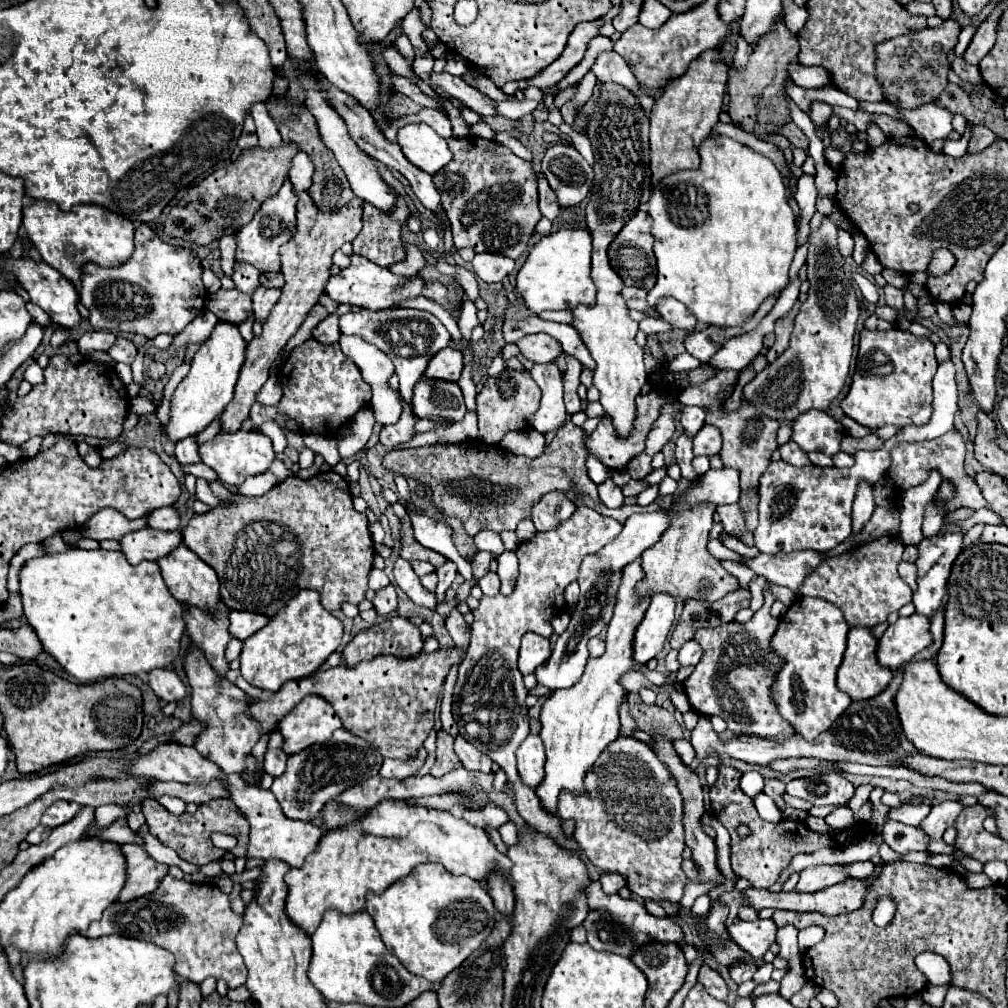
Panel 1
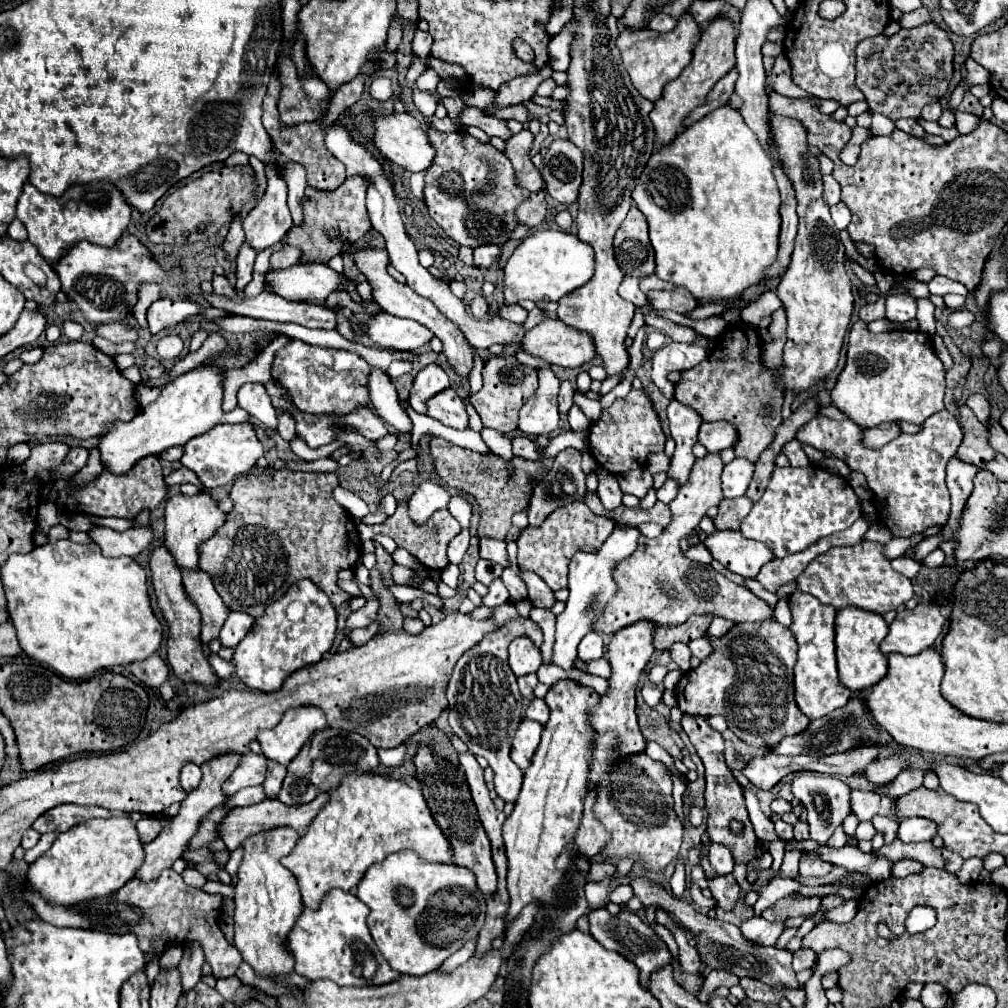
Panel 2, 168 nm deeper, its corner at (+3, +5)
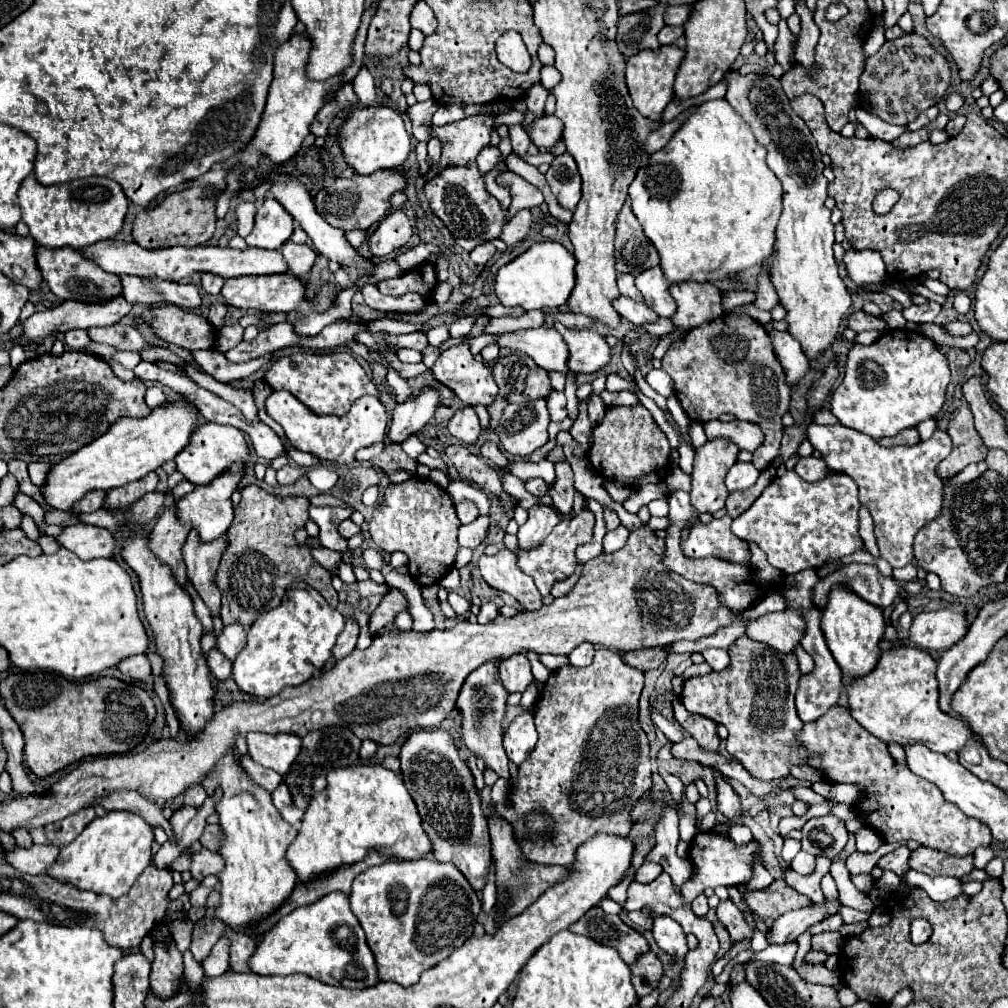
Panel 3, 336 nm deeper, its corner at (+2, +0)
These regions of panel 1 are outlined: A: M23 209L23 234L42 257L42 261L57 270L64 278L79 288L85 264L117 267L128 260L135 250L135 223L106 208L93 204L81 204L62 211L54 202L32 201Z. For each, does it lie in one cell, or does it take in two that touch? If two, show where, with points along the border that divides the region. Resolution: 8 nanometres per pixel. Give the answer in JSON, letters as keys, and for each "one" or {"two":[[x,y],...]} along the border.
{"A":"one"}

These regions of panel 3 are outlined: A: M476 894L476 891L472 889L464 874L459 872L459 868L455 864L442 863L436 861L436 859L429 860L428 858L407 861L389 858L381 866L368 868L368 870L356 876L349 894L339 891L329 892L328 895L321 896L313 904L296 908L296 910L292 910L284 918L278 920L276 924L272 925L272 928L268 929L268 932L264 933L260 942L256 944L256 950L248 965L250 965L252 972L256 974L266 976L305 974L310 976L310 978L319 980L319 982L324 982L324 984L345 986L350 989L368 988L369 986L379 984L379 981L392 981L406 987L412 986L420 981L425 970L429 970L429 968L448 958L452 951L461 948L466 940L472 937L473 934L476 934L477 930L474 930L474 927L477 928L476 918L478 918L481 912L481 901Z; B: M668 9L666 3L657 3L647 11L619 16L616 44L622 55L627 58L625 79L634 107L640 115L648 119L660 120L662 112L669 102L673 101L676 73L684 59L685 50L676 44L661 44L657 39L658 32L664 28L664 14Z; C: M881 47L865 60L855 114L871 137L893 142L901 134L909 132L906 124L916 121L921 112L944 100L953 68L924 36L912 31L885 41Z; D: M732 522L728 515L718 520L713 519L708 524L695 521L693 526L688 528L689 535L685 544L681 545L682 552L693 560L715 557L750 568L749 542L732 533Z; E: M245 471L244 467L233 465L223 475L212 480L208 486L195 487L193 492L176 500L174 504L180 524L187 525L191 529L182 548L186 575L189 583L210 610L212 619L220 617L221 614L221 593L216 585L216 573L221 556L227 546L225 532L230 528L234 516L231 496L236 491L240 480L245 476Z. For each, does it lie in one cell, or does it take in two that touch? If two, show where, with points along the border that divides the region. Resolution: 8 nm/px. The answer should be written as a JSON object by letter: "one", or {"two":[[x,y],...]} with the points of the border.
{"A":{"two":[[349,894],[348,899],[351,911],[359,923],[369,949],[373,953],[379,980]]},"B":{"two":[[660,46],[646,48],[627,58]]},"C":{"two":[[857,107],[863,107],[889,123],[904,125]]},"D":"one","E":{"two":[[191,531],[194,530],[202,541],[215,539],[224,532]]}}

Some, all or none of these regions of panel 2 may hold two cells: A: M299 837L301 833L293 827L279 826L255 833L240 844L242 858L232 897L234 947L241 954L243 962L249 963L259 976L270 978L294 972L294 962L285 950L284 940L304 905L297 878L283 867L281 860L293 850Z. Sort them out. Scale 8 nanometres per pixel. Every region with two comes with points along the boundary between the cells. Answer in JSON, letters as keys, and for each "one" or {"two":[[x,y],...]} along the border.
{"A":"one"}

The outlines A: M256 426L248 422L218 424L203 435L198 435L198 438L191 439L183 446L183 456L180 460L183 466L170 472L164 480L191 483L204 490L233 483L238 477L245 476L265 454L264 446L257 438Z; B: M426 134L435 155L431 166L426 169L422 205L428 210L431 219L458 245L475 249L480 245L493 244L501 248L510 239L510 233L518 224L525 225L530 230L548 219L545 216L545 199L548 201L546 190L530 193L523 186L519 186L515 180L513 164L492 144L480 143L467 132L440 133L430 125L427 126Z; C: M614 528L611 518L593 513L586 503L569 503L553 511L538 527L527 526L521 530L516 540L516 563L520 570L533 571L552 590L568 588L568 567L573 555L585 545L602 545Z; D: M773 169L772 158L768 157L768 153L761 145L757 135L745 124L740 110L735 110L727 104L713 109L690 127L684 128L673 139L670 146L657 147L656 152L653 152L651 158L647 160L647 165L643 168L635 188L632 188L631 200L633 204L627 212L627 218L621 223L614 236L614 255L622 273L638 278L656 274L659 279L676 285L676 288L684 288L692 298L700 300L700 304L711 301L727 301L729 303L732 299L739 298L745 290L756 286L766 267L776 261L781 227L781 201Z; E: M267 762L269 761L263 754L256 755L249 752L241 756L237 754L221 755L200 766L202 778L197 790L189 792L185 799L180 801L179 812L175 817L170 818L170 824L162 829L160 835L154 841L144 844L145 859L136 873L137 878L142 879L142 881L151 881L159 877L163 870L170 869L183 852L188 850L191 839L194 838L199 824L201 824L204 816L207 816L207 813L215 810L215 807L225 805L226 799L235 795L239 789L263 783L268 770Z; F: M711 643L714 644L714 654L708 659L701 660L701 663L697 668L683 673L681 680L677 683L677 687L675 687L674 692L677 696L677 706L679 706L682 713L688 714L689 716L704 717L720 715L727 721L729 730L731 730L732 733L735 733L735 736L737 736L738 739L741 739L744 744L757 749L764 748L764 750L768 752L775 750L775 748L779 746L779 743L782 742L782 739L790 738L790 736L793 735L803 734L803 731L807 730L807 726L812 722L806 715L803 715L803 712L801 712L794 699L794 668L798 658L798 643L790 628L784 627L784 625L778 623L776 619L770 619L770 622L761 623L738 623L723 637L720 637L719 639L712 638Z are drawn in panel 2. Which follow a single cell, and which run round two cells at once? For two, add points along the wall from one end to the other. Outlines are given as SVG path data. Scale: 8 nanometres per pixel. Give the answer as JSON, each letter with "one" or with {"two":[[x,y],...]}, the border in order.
{"A":{"two":[[182,467],[185,466],[195,475],[201,487]]},"B":{"two":[[530,194],[515,208],[515,220],[518,223]]},"C":"one","D":{"two":[[633,202],[646,220],[648,238],[653,249],[654,273]]},"E":{"two":[[240,756],[236,766],[221,786],[222,791],[227,797]]},"F":"one"}

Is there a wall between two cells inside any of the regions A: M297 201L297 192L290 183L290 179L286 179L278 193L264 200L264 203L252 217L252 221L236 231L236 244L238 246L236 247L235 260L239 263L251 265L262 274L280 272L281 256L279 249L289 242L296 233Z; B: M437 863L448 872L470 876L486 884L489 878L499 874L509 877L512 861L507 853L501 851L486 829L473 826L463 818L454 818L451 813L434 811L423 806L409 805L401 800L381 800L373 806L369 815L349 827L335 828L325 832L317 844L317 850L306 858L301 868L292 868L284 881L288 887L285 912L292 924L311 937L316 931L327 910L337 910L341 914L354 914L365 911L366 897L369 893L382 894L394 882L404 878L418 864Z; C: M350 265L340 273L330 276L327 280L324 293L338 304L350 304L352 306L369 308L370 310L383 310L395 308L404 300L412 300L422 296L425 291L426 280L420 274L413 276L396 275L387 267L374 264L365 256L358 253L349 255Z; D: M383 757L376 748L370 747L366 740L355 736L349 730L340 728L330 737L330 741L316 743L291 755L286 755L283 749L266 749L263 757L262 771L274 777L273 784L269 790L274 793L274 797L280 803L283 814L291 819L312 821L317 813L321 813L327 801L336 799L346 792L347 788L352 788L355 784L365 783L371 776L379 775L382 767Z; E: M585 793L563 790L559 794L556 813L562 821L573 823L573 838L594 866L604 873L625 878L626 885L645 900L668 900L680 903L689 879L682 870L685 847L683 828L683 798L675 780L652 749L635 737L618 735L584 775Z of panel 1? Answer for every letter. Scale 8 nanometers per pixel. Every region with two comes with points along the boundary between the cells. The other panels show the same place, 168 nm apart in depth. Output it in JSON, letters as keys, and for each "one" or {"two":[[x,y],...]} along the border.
{"A":"one","B":"one","C":"one","D":{"two":[[287,755],[283,771],[274,778]]},"E":"one"}

